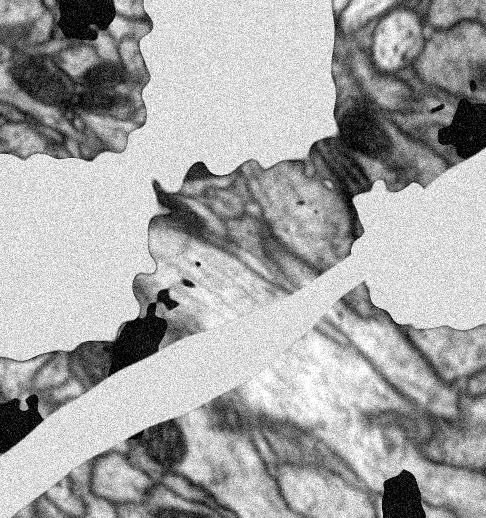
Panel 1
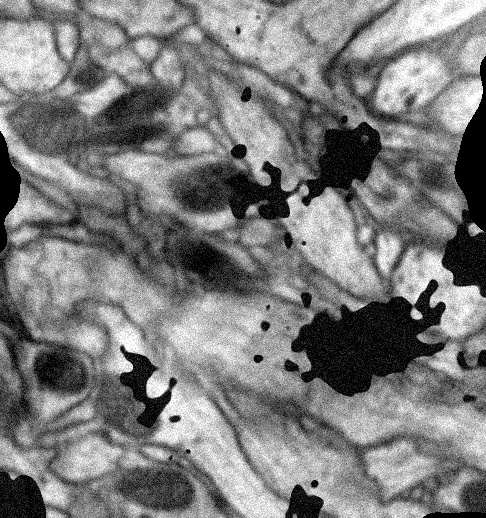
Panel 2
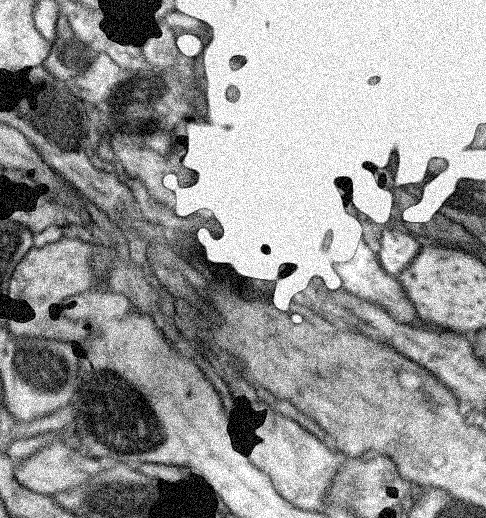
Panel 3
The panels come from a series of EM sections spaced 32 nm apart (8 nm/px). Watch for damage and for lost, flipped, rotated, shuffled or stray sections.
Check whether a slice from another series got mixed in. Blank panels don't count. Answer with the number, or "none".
none

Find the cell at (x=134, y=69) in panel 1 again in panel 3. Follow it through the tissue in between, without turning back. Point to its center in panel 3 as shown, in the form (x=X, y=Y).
(x=162, y=48)

